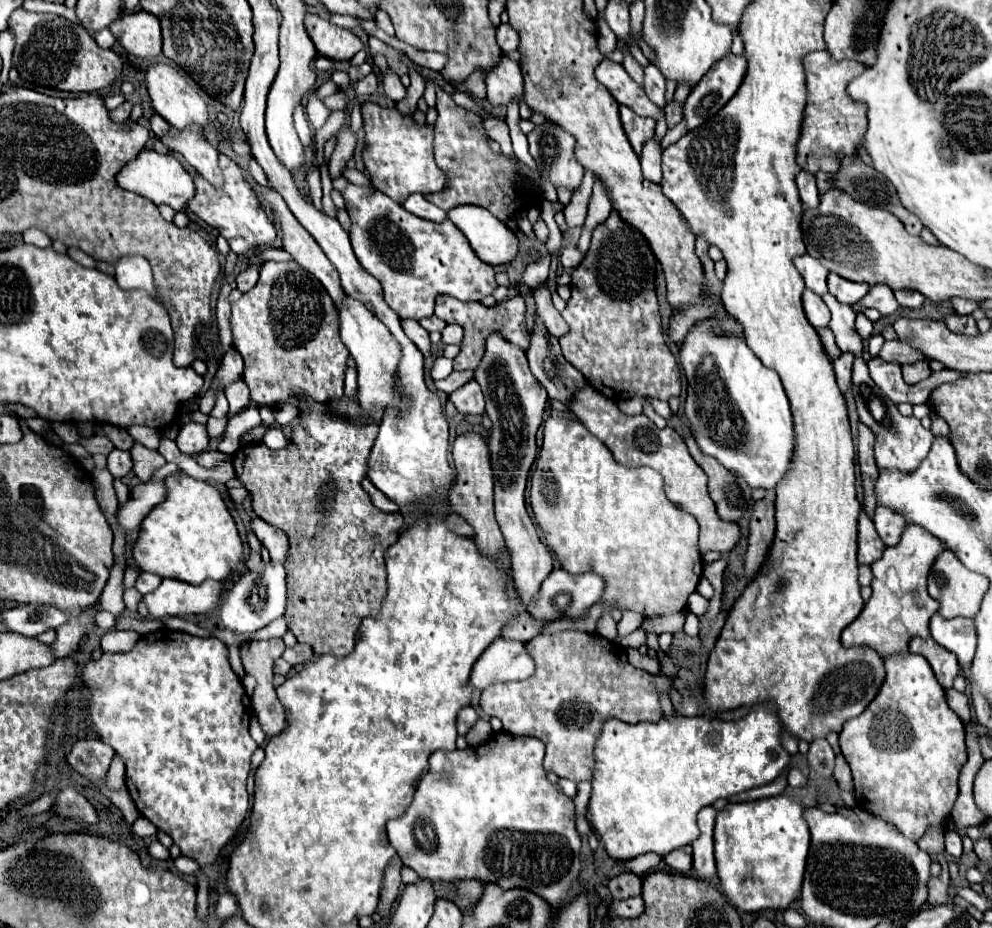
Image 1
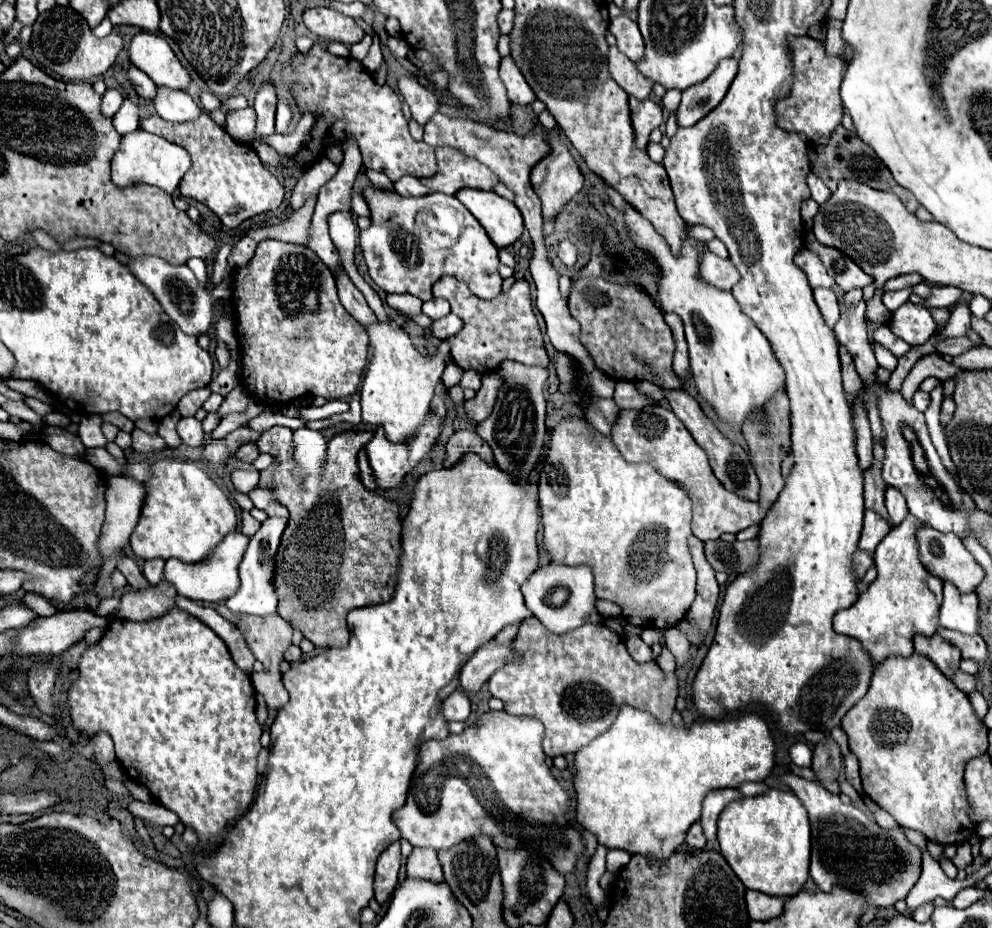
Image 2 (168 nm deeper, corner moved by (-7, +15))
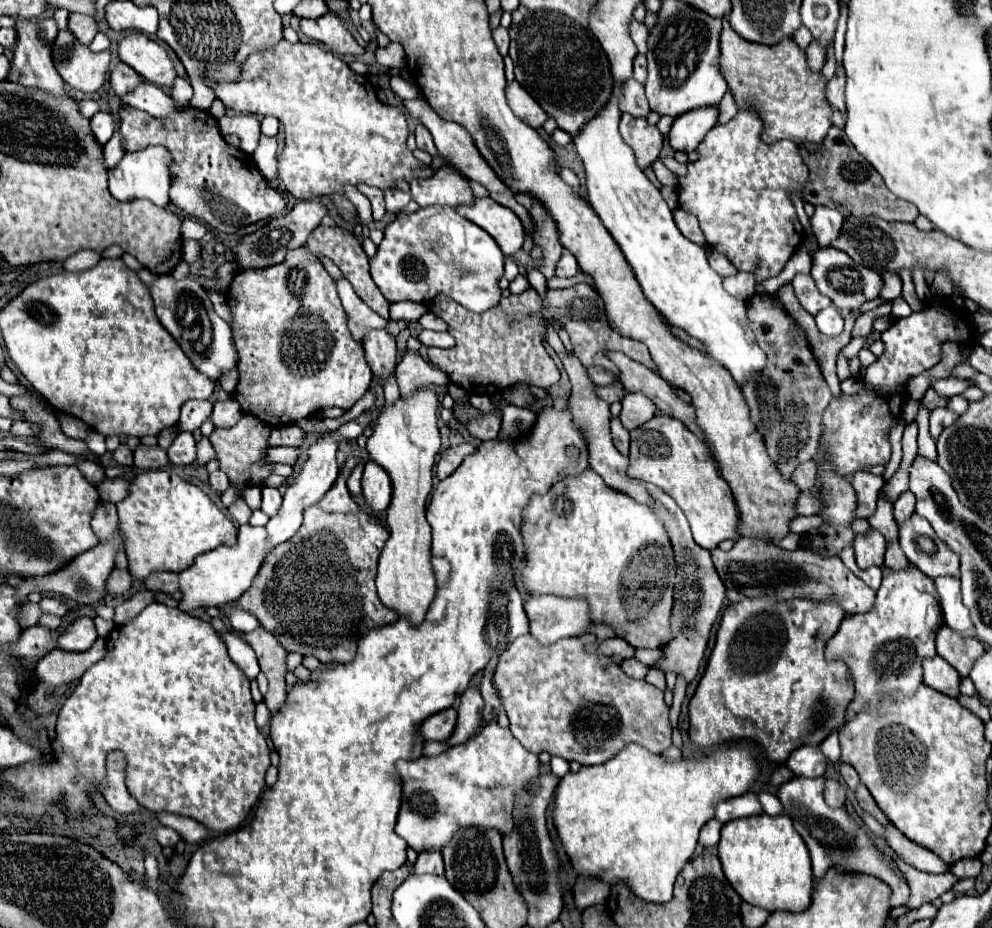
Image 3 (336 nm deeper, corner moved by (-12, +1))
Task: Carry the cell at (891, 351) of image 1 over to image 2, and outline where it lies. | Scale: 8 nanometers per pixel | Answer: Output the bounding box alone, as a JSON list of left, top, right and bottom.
[936,336,976,356]

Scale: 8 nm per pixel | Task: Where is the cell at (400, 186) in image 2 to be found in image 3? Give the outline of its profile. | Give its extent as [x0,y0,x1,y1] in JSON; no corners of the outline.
[385,190,411,212]

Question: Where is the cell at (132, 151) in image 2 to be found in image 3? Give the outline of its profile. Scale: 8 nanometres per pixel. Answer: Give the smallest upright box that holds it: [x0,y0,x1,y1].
[109,146,173,206]

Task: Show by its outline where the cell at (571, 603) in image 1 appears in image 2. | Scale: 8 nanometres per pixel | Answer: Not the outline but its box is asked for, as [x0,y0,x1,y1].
[522,564,600,634]

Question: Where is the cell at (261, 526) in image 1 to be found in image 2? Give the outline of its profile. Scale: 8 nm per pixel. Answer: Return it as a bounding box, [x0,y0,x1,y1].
[248,486,288,518]

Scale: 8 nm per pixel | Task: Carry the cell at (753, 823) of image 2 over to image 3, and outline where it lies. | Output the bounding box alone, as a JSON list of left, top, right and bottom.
[717,814,813,912]

